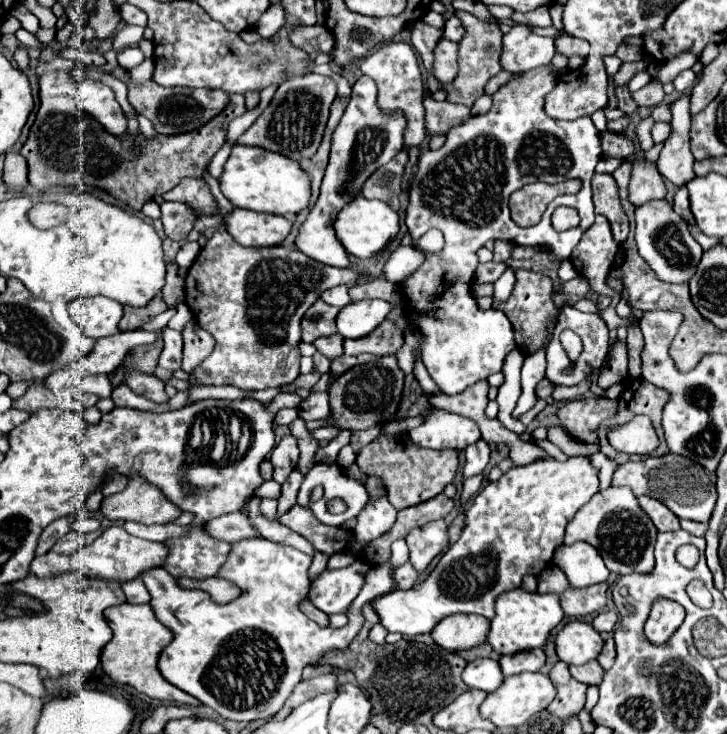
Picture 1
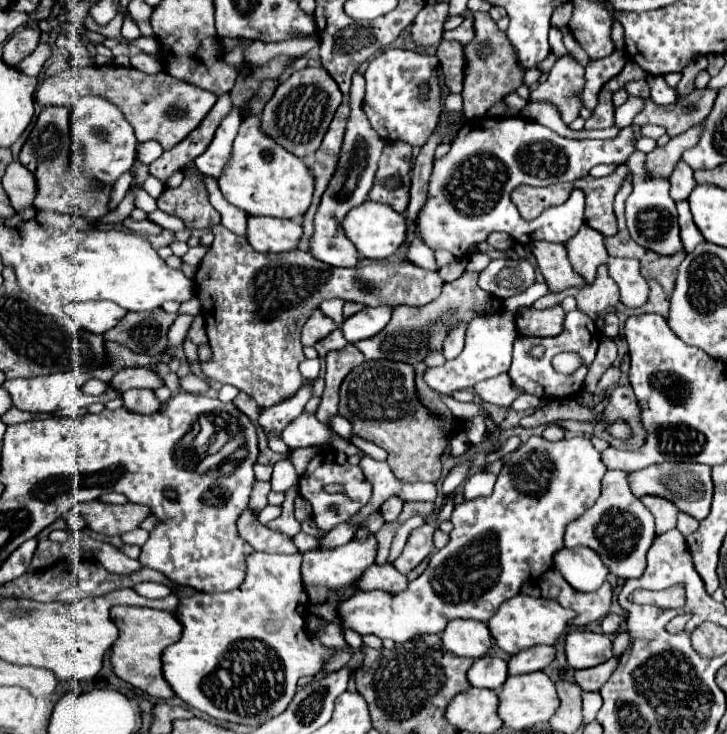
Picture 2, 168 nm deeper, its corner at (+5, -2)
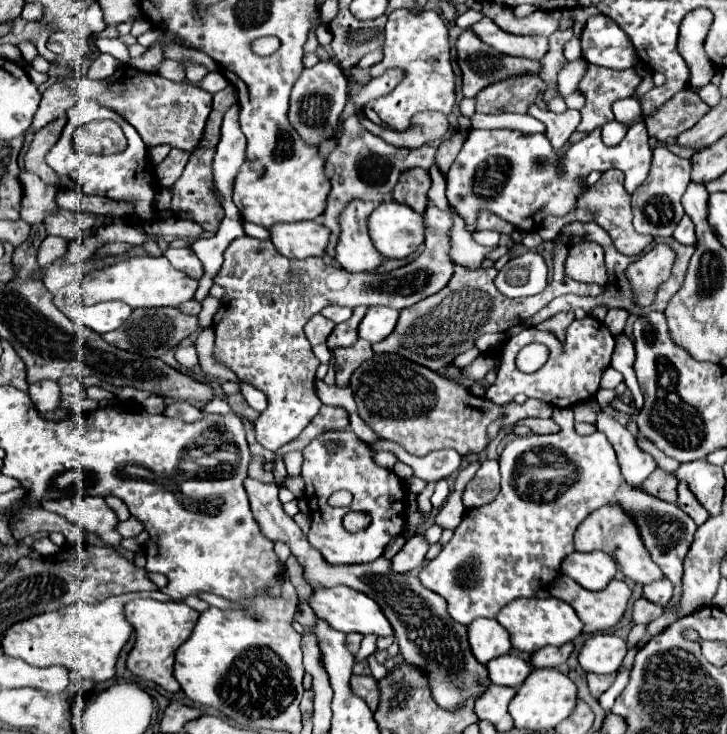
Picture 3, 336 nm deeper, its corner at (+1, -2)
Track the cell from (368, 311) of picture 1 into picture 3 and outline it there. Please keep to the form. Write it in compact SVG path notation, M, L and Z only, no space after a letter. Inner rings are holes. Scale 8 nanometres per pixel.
M372 306L358 326L358 336L368 342L384 340L396 326L398 310L388 306Z

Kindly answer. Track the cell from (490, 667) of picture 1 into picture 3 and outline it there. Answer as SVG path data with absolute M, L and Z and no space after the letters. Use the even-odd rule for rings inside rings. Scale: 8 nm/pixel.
M498 656L486 664L488 680L498 686L520 686L532 672L532 666L518 656Z

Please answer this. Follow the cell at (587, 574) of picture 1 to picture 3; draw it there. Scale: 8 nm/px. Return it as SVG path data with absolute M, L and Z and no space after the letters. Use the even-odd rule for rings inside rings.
M572 552L562 560L562 574L586 590L604 590L616 574L616 564L604 552Z

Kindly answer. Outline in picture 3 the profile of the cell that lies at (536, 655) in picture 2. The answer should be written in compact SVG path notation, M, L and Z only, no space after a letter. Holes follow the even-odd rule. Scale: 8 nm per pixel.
M562 644L562 646L544 646L538 652L534 652L530 656L530 664L534 668L554 668L562 662L566 662L566 658L572 654L572 644Z

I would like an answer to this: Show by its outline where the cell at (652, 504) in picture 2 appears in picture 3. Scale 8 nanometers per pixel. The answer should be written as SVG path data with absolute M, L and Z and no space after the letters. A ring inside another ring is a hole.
M656 468L648 478L646 482L642 482L642 490L646 490L646 494L654 494L656 498L662 498L664 502L676 502L678 498L678 492L676 492L676 486L678 486L678 480L670 474L670 472L664 472L660 468Z

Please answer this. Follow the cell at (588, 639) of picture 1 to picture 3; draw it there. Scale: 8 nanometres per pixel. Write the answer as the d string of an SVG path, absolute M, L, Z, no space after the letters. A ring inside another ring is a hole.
M594 634L584 642L578 662L584 672L610 674L620 668L626 652L626 642L616 634Z

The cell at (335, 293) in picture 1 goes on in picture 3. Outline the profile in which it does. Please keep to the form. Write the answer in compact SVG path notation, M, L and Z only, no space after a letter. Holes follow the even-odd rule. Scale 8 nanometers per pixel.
M328 306L328 308L322 310L322 316L330 318L332 322L338 324L338 322L348 320L348 318L352 316L352 310L350 310L350 308L342 308L342 306Z

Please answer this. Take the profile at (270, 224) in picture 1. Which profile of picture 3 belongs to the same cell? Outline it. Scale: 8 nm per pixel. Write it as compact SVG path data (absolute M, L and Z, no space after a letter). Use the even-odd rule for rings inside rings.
M292 222L270 228L270 240L286 258L322 256L328 244L330 230L318 222Z

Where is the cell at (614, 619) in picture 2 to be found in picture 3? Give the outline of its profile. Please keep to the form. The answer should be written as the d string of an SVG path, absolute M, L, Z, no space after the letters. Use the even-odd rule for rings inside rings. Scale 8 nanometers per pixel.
M640 598L632 606L632 620L634 620L634 624L648 624L648 622L656 620L658 616L662 616L662 612L664 610L660 606L656 606L656 604Z

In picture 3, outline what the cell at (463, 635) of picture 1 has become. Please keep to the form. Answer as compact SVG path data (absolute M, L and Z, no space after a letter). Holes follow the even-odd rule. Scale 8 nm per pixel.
M478 618L468 626L468 642L474 658L480 664L504 656L512 648L510 634L496 620L490 618Z

